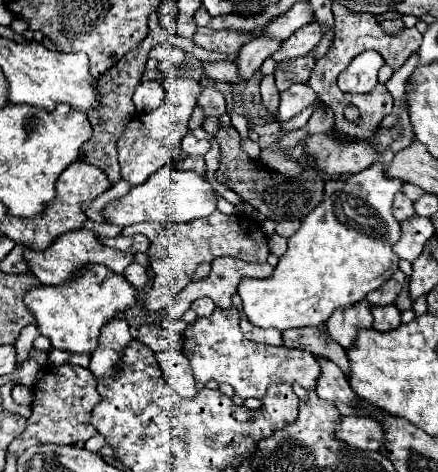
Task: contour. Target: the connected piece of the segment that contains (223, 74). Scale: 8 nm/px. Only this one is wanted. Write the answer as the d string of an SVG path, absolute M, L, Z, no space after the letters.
M219 60L219 62L201 62L203 74L215 82L229 82L235 84L239 82L237 78L237 66L235 62L229 60Z

